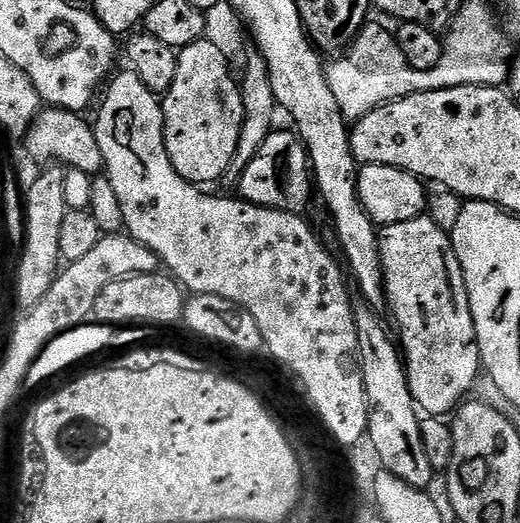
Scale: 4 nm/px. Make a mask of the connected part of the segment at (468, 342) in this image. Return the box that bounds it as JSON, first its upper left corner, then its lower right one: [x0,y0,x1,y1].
[378,216,482,416]

